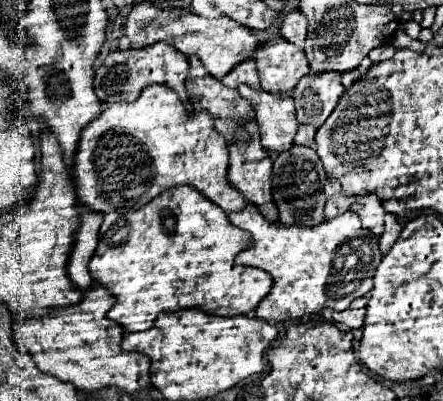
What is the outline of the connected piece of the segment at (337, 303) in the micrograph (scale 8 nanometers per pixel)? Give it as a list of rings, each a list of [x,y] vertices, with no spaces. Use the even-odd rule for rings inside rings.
[[[246,204],[238,212],[228,212],[228,220],[252,236],[252,244],[236,256],[236,264],[262,268],[274,278],[270,294],[256,308],[258,318],[278,322],[302,318],[304,312],[316,314],[326,306],[332,310],[346,310],[354,298],[364,296],[372,288],[374,268],[380,264],[382,252],[378,248],[378,238],[364,228],[360,216],[350,210],[318,226],[284,226],[266,220],[254,204]],[[334,276],[340,276],[338,282],[342,280],[342,296],[330,296]]]

